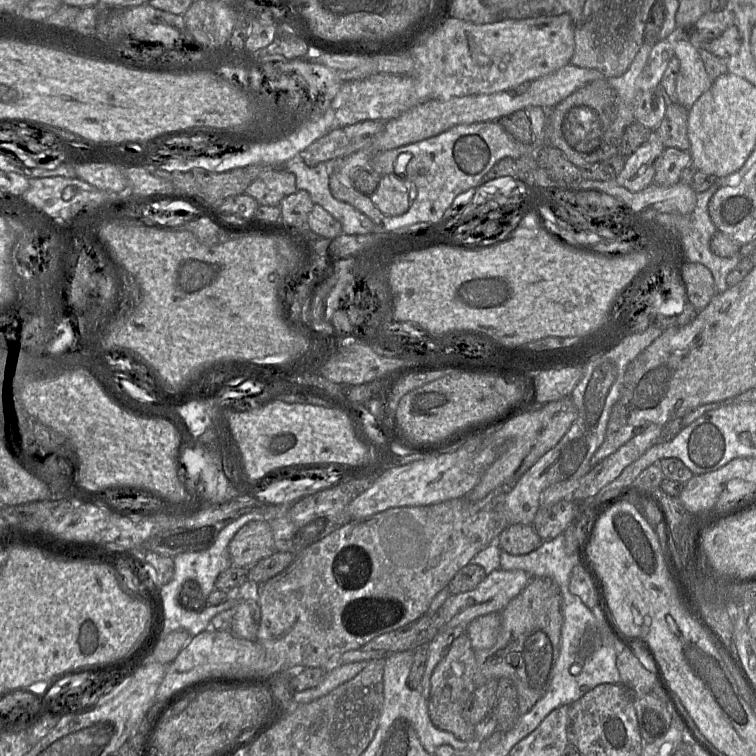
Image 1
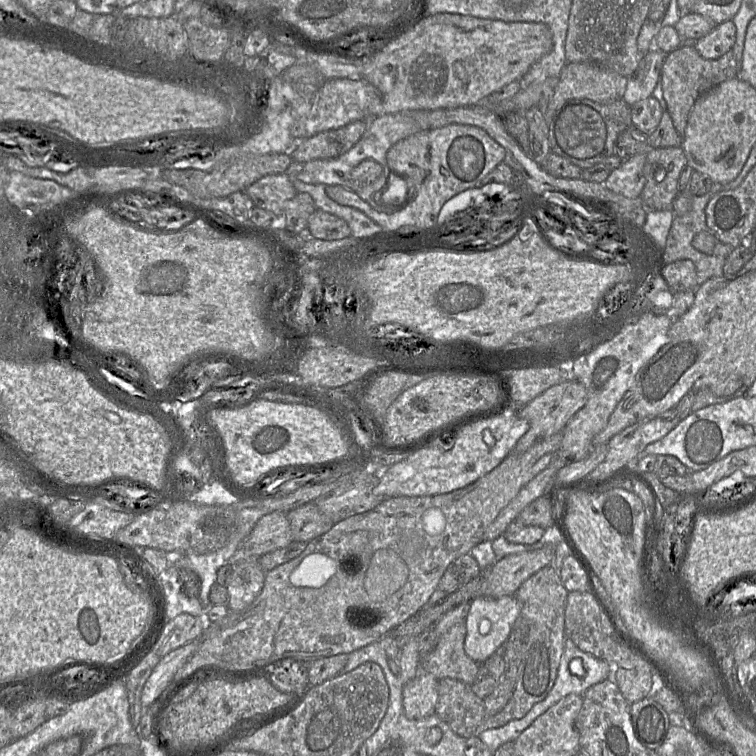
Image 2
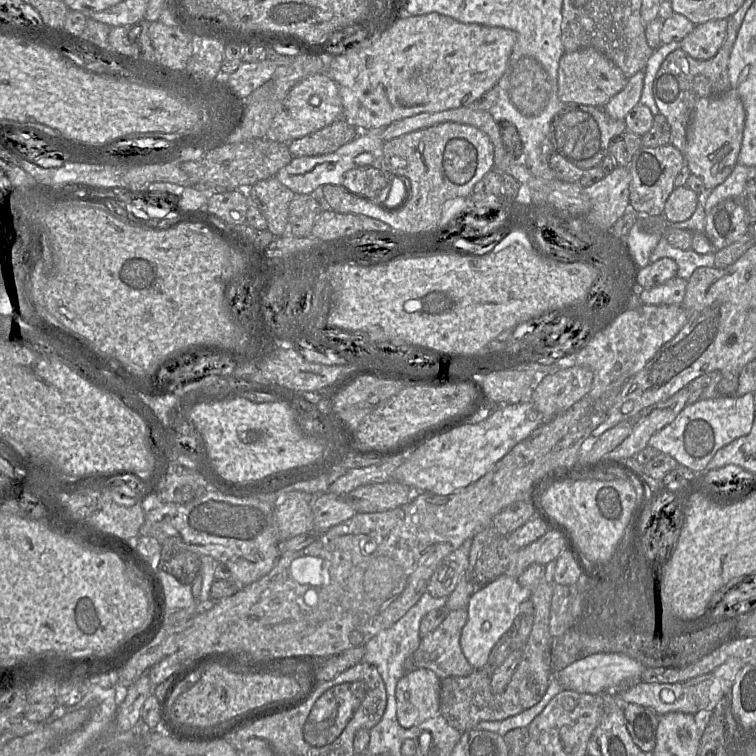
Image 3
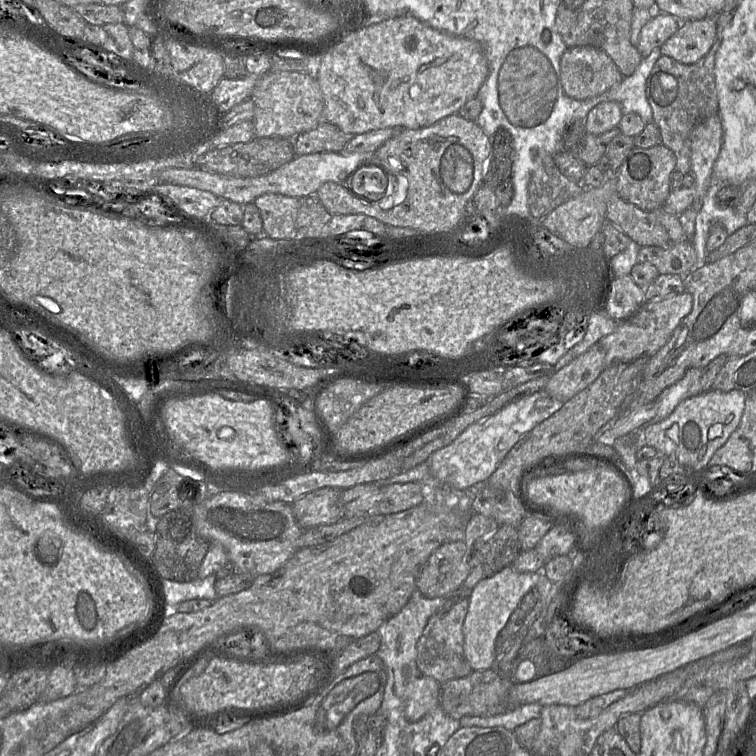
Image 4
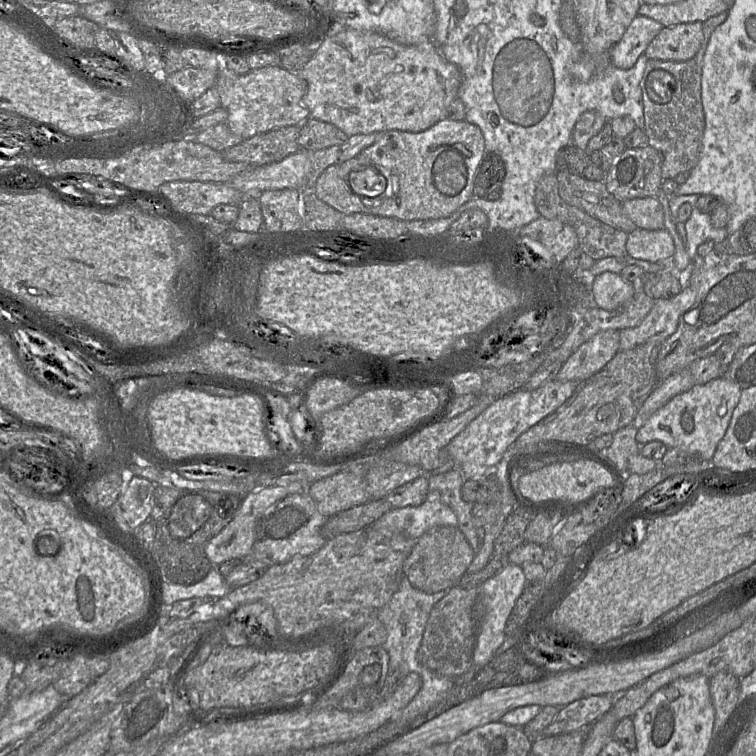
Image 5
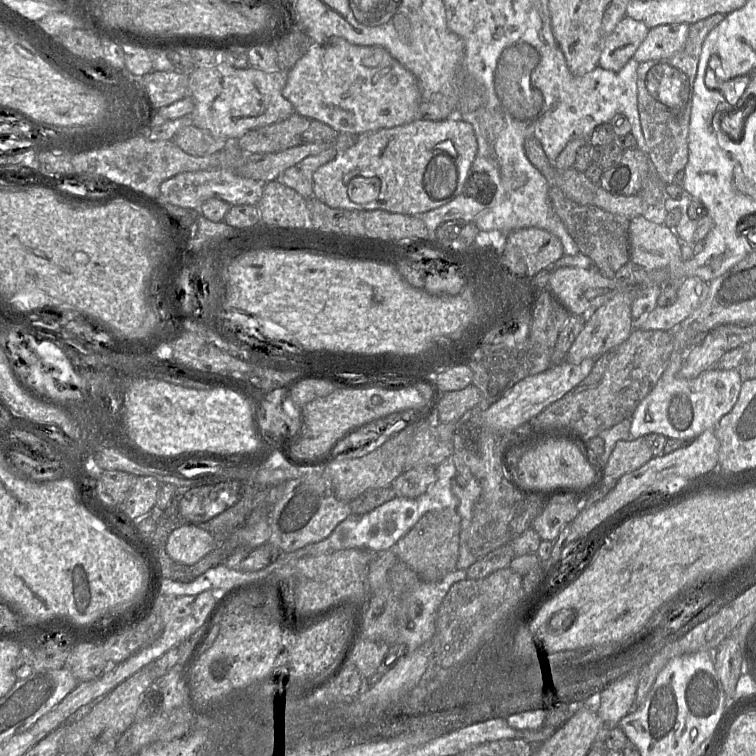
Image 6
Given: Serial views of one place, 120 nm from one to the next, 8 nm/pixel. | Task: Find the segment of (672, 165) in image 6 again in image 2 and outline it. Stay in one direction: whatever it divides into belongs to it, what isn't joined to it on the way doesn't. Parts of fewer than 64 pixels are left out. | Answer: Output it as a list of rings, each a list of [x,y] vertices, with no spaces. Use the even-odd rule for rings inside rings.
[[[736,40],[727,53],[714,60],[703,58],[696,50],[694,44],[682,45],[675,51],[667,54],[660,75],[663,97],[673,125],[682,137],[684,137],[688,117],[696,100],[719,84],[738,77],[738,63],[734,52],[735,45]]]

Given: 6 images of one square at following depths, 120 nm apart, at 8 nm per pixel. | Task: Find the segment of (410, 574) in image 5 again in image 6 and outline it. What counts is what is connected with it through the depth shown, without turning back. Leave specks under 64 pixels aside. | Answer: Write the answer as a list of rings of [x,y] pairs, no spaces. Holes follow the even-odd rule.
[[[454,509],[432,510],[418,522],[394,546],[398,560],[410,567],[424,582],[437,582],[456,569],[460,547],[461,518]]]

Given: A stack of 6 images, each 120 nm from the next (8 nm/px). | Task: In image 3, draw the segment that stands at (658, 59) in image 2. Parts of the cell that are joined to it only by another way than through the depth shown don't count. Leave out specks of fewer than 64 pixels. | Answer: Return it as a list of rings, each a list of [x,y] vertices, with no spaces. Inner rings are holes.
[[[640,70],[627,79],[625,87],[603,107],[609,117],[624,120],[626,115],[640,103],[644,78],[645,72]]]

